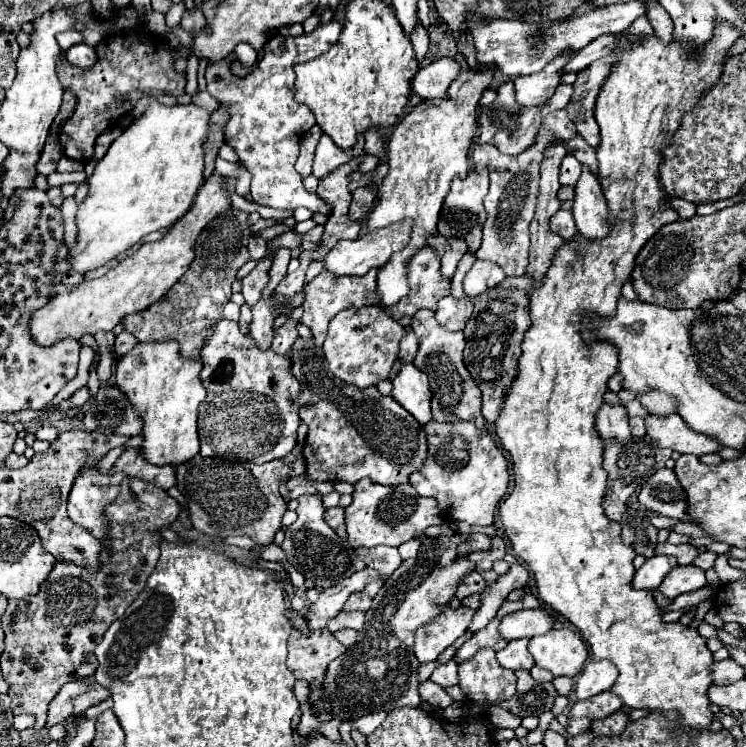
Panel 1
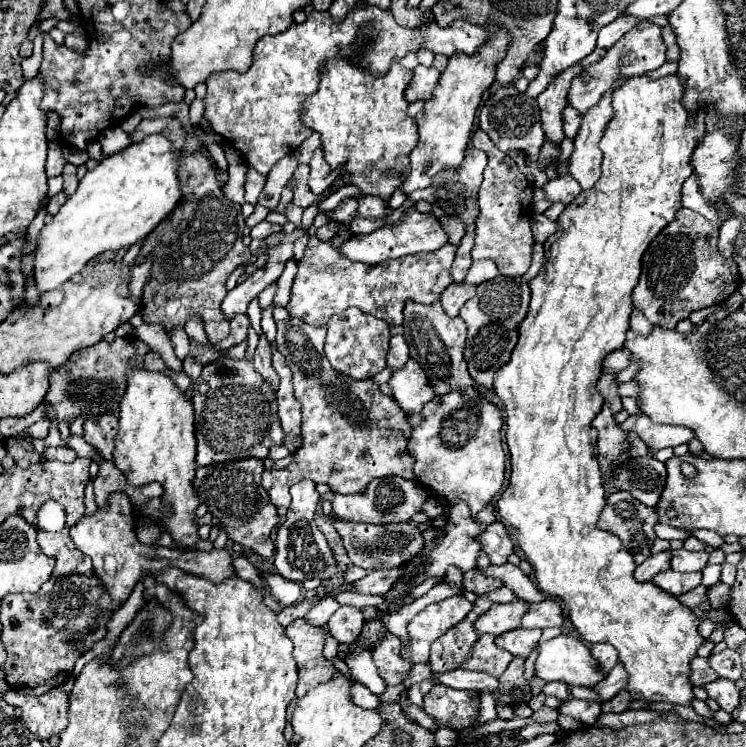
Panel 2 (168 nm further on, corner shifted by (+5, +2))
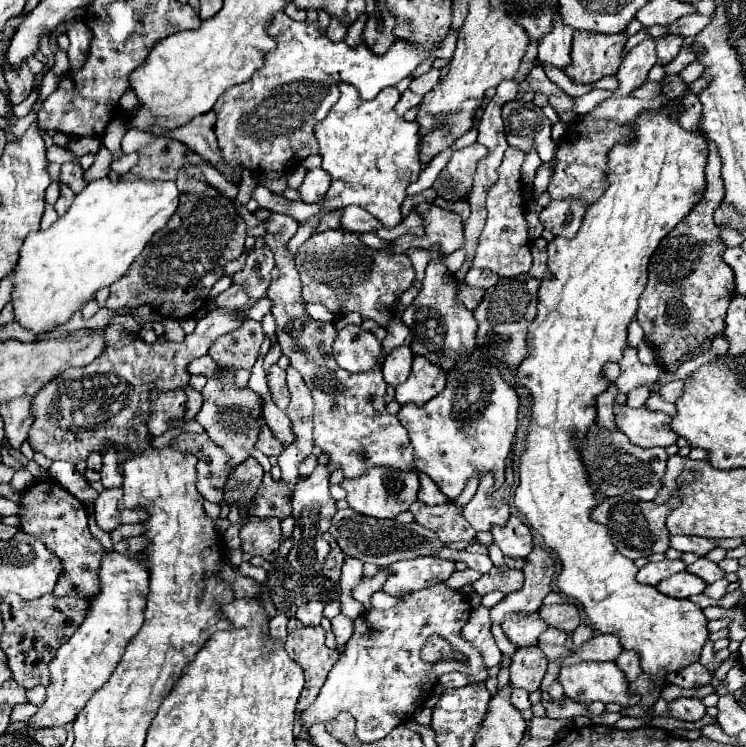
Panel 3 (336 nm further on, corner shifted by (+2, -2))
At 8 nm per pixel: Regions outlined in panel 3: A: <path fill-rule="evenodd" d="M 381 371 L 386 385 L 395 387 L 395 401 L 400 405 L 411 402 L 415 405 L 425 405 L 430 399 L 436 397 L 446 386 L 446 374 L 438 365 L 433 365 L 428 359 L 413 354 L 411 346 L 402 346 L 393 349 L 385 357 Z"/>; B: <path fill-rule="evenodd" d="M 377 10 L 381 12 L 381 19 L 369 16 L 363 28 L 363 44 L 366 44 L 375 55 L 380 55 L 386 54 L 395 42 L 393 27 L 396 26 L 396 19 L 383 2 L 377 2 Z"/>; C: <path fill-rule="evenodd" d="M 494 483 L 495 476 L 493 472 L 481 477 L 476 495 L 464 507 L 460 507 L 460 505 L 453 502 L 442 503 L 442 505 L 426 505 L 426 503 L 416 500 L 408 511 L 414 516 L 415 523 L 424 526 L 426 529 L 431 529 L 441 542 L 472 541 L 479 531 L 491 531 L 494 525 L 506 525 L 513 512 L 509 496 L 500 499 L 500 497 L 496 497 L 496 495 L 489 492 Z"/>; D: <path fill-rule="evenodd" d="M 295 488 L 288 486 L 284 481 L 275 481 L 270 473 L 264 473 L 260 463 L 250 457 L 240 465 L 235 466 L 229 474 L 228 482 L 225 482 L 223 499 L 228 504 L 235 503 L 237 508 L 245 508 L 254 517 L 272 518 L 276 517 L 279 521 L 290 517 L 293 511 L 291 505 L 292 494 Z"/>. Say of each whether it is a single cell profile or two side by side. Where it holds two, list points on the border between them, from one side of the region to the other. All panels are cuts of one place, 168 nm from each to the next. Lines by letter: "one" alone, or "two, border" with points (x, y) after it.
A: two, border (413, 354), (409, 375), (404, 382), (395, 387)
B: one
C: two, border (463, 507), (462, 515), (476, 532)
D: two, border (264, 473), (251, 499), (248, 510)

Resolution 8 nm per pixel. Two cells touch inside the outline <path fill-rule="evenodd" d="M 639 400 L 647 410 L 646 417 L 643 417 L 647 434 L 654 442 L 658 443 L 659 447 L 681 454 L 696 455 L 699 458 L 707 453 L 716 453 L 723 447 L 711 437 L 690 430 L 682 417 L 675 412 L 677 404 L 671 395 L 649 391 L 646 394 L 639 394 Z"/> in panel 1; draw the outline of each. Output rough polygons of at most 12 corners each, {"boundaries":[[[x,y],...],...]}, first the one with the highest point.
{"boundaries":[[[658,391],[639,394],[647,414],[661,417],[675,413],[671,395]],[[676,412],[647,414],[648,436],[659,447],[700,458],[723,447],[690,430]]]}

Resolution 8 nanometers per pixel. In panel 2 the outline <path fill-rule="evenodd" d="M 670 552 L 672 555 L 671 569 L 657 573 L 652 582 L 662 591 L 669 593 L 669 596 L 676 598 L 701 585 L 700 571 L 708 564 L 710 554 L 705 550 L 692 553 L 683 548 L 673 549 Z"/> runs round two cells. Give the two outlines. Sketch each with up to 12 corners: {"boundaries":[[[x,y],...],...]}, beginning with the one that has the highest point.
{"boundaries":[[[670,550],[671,568],[700,572],[710,557],[705,550]],[[672,568],[653,577],[653,584],[669,596],[699,587],[700,572]]]}

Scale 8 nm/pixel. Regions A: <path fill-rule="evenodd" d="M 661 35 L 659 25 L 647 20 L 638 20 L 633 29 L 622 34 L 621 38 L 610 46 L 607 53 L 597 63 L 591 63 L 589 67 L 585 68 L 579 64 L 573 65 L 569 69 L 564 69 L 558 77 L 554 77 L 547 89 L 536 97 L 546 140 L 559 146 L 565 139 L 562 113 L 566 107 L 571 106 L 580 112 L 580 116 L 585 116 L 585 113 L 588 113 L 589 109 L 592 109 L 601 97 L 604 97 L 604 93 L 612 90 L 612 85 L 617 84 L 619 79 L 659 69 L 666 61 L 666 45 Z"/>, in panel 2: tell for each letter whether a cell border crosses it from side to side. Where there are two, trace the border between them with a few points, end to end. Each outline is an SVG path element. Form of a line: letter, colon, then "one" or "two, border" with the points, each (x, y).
A: two, border (582, 68), (570, 81), (566, 97), (568, 105)

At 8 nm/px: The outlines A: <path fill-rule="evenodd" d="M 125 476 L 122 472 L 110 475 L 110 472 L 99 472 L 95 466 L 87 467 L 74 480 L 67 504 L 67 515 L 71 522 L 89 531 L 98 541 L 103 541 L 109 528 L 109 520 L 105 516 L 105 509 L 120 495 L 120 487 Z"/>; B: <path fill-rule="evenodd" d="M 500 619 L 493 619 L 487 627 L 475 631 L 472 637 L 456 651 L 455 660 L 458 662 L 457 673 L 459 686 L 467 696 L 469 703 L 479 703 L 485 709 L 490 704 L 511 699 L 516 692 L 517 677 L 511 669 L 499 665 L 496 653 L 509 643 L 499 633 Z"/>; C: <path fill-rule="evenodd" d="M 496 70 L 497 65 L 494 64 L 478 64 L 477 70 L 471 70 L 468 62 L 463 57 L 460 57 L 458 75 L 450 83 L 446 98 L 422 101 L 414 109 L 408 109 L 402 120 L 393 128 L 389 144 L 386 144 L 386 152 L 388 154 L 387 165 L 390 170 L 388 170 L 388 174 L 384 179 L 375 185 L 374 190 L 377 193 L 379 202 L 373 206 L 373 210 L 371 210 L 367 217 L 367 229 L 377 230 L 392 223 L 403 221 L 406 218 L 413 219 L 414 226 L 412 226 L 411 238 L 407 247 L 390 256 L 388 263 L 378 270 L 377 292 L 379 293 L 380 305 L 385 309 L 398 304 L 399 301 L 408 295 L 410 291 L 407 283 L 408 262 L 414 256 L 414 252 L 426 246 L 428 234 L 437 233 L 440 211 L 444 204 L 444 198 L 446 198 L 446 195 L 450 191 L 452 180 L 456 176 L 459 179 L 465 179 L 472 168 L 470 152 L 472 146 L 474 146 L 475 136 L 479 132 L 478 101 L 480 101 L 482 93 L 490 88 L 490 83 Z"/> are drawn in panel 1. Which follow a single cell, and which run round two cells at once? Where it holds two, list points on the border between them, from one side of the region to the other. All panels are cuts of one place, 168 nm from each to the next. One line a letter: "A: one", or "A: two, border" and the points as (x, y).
A: one
B: two, border (496, 652), (490, 647), (482, 647), (469, 658), (458, 662)
C: one

